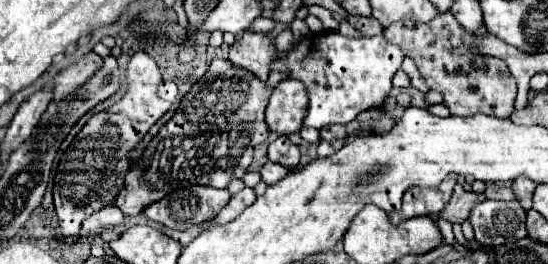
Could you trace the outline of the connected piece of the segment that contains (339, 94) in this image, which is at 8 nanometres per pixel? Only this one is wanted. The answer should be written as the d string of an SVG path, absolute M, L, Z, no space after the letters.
M320 33L302 39L286 55L280 55L276 51L270 67L290 69L290 77L300 79L306 85L310 107L304 125L322 129L334 123L346 125L354 121L358 113L382 103L392 89L392 77L400 69L402 61L402 49L388 43L384 35L350 39L340 33Z

